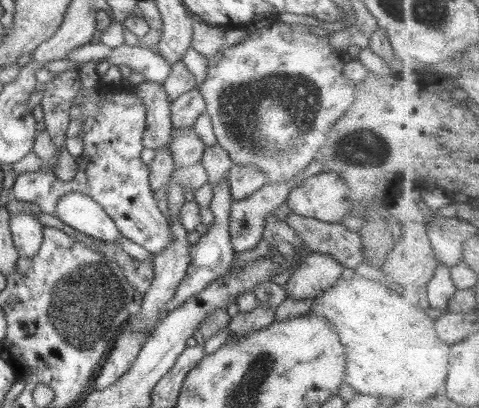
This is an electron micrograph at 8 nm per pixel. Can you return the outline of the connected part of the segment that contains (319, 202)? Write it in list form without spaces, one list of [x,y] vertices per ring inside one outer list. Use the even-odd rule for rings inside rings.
[[[322,171],[304,178],[289,192],[285,203],[300,216],[336,224],[350,214],[352,202],[346,200],[346,195],[344,180],[334,172]]]

